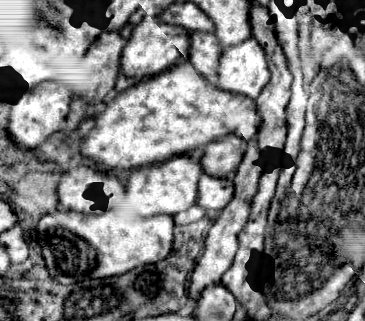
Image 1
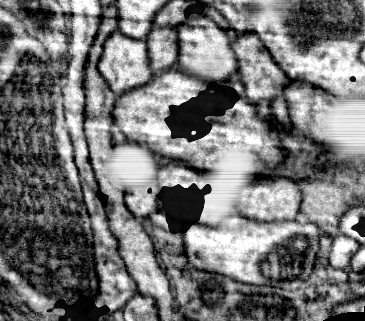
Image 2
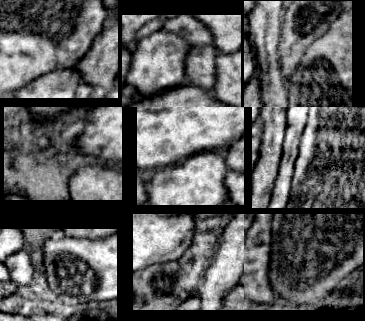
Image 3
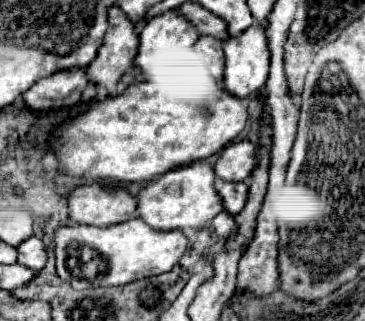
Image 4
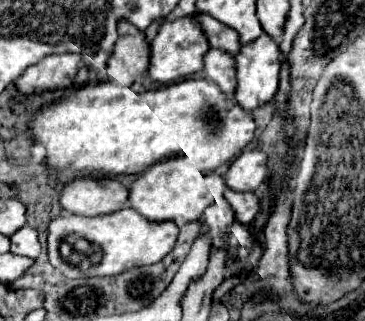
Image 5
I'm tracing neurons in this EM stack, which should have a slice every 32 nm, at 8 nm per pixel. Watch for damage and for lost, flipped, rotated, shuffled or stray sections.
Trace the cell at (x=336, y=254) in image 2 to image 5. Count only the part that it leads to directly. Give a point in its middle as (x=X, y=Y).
(x=24, y=242)

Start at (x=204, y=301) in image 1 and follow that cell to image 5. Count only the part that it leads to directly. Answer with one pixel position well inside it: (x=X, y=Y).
(x=218, y=315)

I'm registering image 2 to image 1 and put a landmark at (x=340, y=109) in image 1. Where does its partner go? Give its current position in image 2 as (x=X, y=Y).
(x=29, y=102)

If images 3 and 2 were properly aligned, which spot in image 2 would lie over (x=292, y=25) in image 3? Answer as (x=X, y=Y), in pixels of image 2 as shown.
(x=58, y=24)

